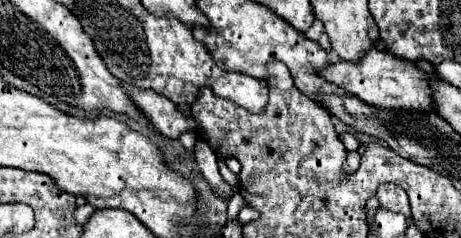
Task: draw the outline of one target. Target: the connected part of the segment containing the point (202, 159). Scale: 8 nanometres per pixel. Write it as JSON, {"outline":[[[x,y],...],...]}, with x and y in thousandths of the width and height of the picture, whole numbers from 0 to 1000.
{"outline":[[[436,588],[423,597],[423,664],[427,664],[427,689],[432,689],[436,731],[445,739],[445,756],[453,765],[453,782],[458,782],[475,824],[492,832],[492,824],[501,824],[501,815],[510,807],[510,798],[479,748],[475,706],[471,706],[471,655],[466,655],[462,630],[458,630],[445,597],[436,597]]]}

